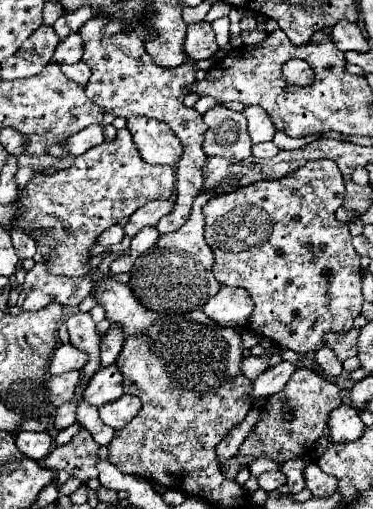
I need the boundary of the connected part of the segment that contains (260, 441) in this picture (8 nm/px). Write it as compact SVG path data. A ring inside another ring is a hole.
M299 368L293 372L289 382L281 392L269 398L269 402L261 408L261 418L245 438L245 442L239 446L237 456L221 464L221 470L227 478L235 478L243 466L249 466L257 458L269 458L277 464L285 464L291 458L297 458L297 448L307 448L315 444L323 436L323 428L327 424L327 418L331 410L341 406L339 388L325 380L323 376L315 374L313 370Z

